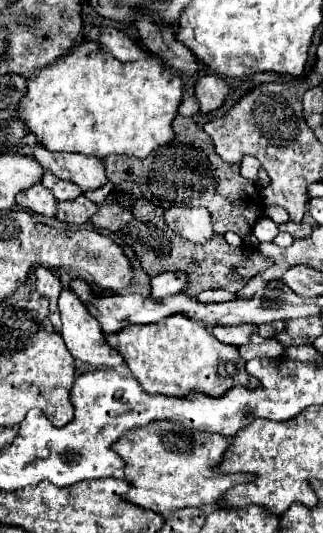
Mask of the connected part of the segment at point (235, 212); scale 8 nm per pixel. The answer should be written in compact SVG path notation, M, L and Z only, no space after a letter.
M176 116L172 126L176 126L176 138L170 144L156 148L144 160L108 156L104 162L108 180L114 184L122 180L132 180L140 184L142 196L164 210L170 206L208 208L214 234L220 236L224 236L226 232L234 232L238 236L248 234L262 214L262 202L254 182L240 176L238 164L228 164L214 152L210 136L192 118Z

